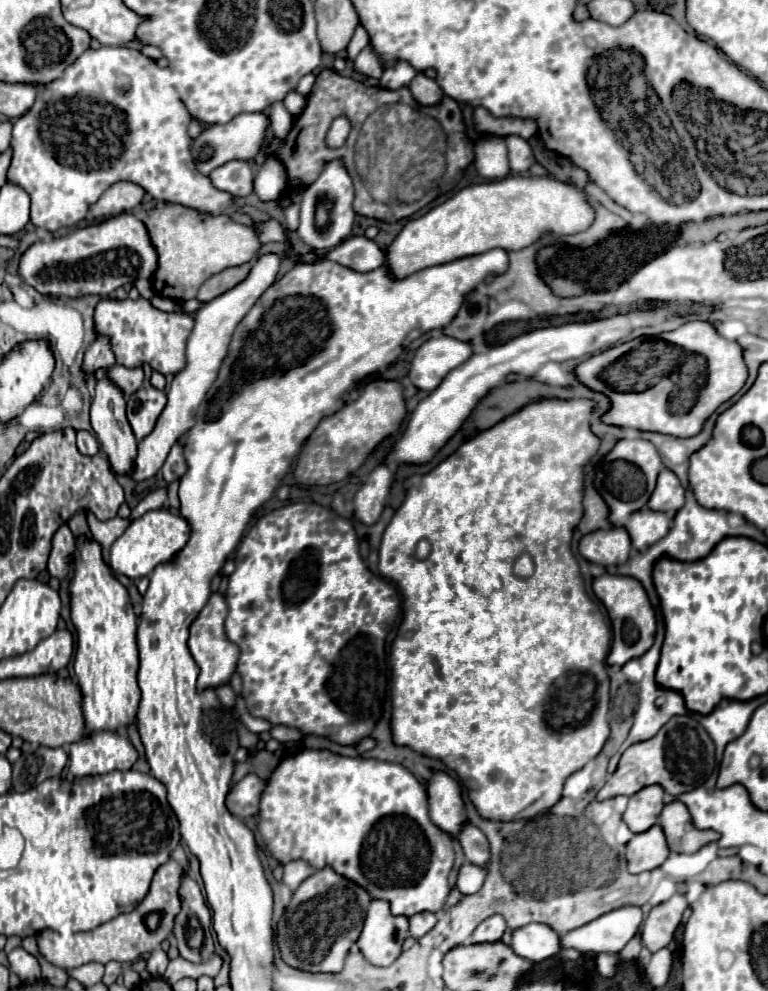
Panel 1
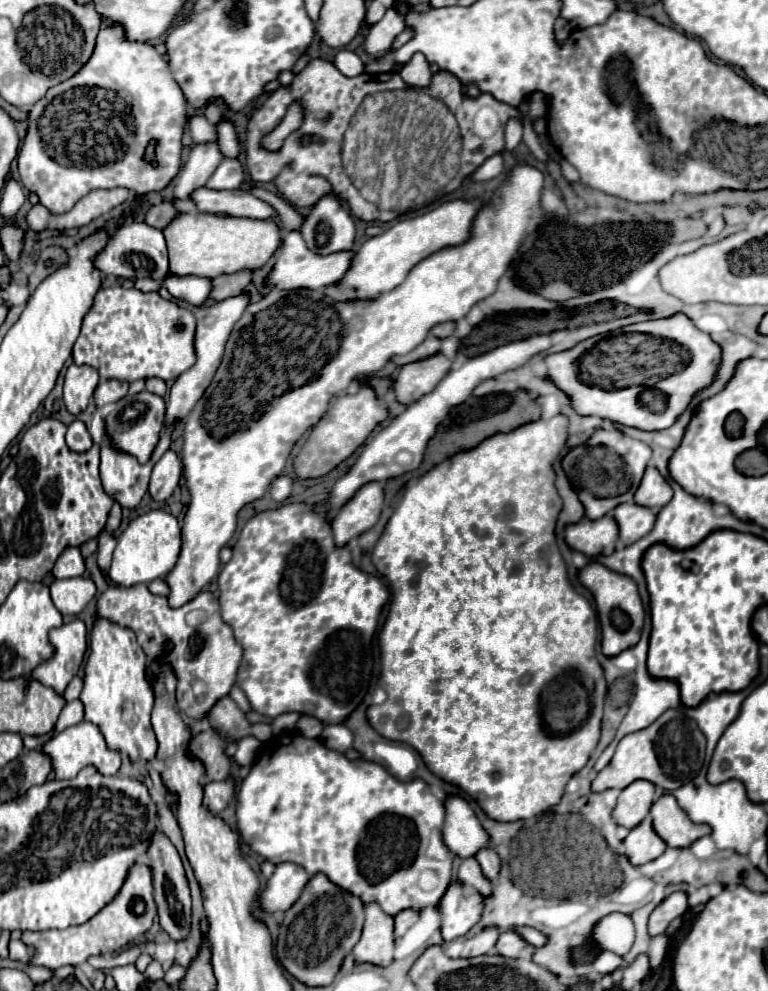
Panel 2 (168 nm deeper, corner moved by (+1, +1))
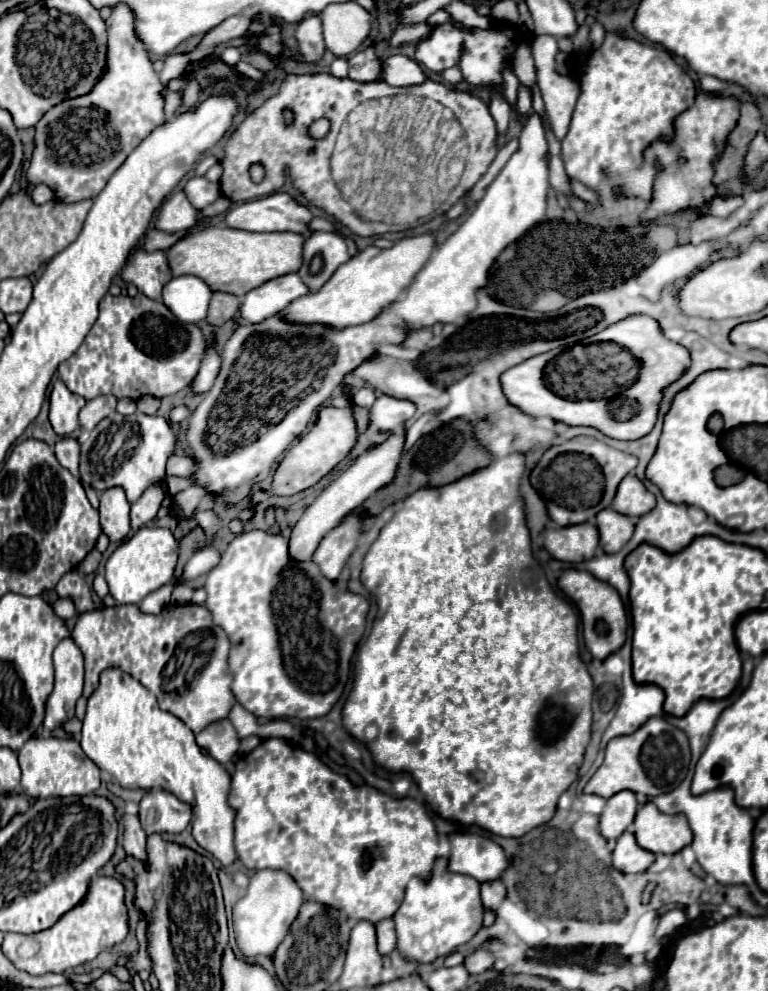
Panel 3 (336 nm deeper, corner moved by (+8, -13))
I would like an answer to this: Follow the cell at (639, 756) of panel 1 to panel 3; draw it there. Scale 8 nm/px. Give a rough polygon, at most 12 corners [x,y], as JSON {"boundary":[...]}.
{"boundary":[[662,717],[616,737],[584,793],[652,797],[688,773],[684,731]]}

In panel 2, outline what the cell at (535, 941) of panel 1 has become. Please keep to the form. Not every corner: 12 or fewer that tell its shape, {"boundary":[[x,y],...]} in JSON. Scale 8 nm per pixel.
{"boundary":[[501,931],[493,953],[519,957],[525,943],[515,931]]}

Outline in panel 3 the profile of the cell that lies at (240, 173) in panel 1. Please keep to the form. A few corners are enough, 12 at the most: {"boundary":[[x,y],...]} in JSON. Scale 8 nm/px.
{"boundary":[[192,177],[184,191],[194,209],[214,203],[220,183]]}

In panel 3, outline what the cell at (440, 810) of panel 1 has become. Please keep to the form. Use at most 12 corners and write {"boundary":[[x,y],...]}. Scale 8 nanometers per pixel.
{"boundary":[[470,831],[448,835],[448,871],[484,883],[508,865],[502,847]]}

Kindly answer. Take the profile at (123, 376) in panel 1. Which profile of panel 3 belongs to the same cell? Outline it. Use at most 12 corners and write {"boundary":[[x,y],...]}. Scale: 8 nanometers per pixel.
{"boundary":[[102,395],[86,401],[80,425],[94,429],[116,411],[116,397]]}

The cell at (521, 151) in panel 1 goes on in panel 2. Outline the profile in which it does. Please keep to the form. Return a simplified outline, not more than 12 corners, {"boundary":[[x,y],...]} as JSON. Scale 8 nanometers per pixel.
{"boundary":[[521,121],[505,123],[505,149],[513,151],[521,143]]}

